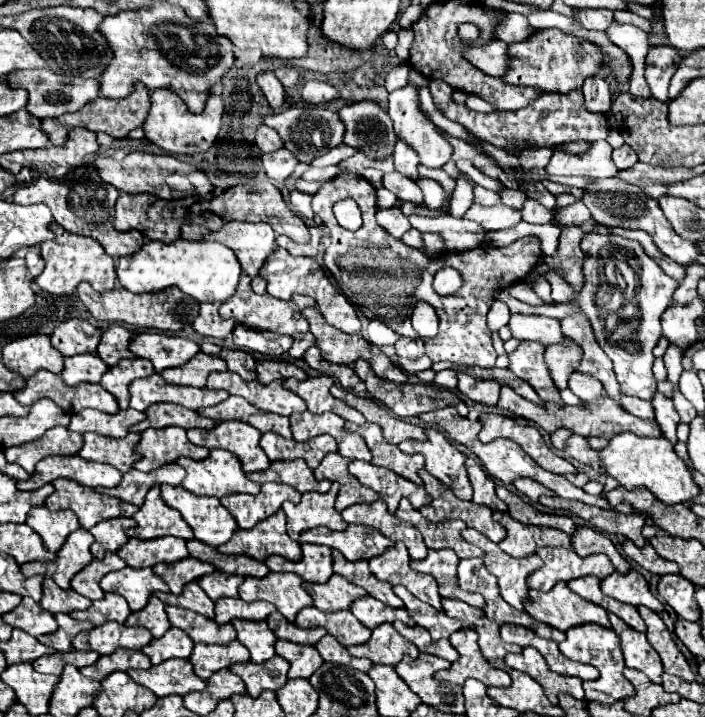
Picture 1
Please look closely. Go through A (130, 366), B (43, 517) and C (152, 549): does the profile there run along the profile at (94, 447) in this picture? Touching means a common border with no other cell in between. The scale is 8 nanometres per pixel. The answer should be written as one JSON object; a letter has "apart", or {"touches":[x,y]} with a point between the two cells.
{"A":"apart","B":"apart","C":"apart"}

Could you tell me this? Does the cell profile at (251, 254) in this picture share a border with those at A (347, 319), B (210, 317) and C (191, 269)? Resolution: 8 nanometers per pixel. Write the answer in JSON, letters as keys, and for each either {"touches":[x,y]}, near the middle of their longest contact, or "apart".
{"A":{"touches":[265,260]},"B":"apart","C":{"touches":[231,251]}}

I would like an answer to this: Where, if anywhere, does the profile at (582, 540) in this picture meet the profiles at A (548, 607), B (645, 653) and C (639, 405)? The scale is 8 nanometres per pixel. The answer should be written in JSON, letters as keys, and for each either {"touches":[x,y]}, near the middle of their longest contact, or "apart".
{"A":"apart","B":"apart","C":"apart"}

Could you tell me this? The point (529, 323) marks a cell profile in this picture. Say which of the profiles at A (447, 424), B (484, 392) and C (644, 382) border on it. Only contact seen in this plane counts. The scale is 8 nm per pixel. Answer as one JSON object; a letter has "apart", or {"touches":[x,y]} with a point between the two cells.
{"A":"apart","B":"apart","C":{"touches":[536,314]}}

